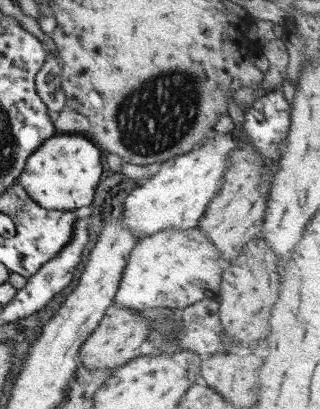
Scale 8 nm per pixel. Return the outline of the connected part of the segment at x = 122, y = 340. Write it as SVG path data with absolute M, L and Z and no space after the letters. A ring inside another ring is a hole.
M112 304L103 314L103 319L89 334L83 342L77 354L77 362L87 370L111 369L124 365L129 359L139 354L139 347L147 339L150 331L150 320L139 316L135 310L119 308L117 304Z

